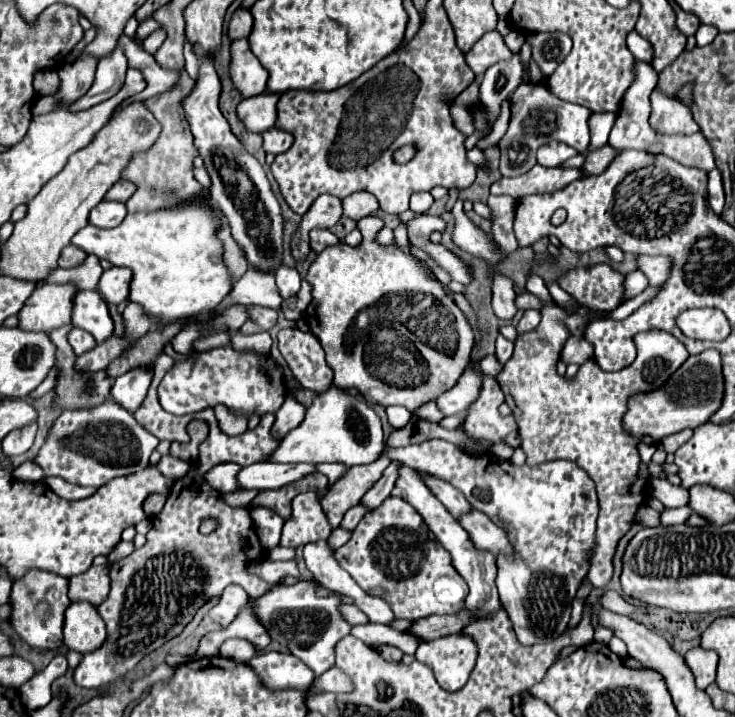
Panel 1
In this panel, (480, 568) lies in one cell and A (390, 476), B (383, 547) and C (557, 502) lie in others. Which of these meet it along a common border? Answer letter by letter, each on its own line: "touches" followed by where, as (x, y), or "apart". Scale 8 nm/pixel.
A: touches (396, 480)
B: touches (438, 541)
C: touches (495, 583)

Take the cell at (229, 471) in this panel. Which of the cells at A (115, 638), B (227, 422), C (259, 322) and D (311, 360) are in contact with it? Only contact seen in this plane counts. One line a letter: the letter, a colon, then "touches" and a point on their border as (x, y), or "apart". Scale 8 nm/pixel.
A: touches (214, 467)
B: apart
C: apart
D: apart

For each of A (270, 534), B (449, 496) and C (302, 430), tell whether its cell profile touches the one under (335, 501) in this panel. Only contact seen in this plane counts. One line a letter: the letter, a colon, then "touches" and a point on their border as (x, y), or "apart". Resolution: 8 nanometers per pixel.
A: apart
B: apart
C: touches (367, 464)

